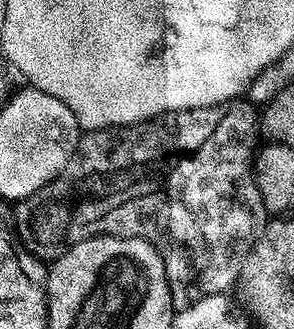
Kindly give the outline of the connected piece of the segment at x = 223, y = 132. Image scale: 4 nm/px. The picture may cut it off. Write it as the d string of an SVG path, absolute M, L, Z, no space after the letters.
M235 99L225 101L219 105L209 105L199 109L181 109L171 113L161 113L150 121L141 121L139 125L120 125L108 129L92 129L83 132L78 138L78 145L74 148L72 159L60 171L60 175L52 183L45 185L40 191L16 205L16 233L28 246L29 252L43 262L53 262L54 258L65 253L71 245L86 241L89 237L135 237L146 241L158 250L160 259L164 263L164 271L170 288L170 298L174 300L175 310L187 309L202 297L213 293L226 293L237 282L238 274L242 271L244 259L250 253L250 248L258 242L258 237L268 224L268 214L260 187L254 178L254 158L259 148L260 140L260 113L249 100Z

